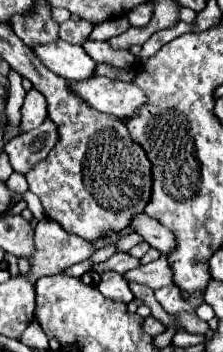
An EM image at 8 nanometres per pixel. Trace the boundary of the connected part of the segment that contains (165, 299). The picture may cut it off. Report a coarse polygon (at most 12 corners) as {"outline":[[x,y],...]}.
{"outline":[[163,286],[155,290],[157,302],[169,312],[195,310],[203,300],[183,300],[179,288]]}

